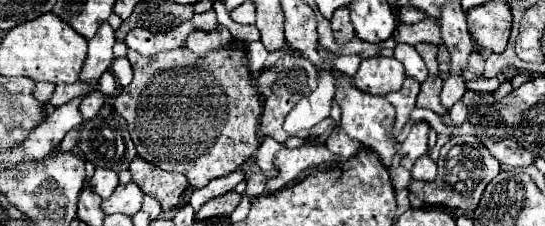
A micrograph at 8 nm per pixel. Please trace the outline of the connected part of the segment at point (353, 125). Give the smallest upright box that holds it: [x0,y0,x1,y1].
[336,76,396,166]

